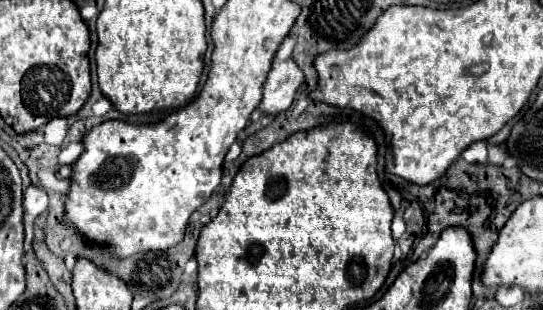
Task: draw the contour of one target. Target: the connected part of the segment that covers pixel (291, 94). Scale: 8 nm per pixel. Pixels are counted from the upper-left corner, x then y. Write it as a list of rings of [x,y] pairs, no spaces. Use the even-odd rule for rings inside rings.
[[[291,58],[273,60],[273,66],[263,84],[263,98],[257,106],[257,110],[261,110],[263,114],[269,114],[269,116],[285,112],[291,106],[301,82],[303,82],[303,74]]]

